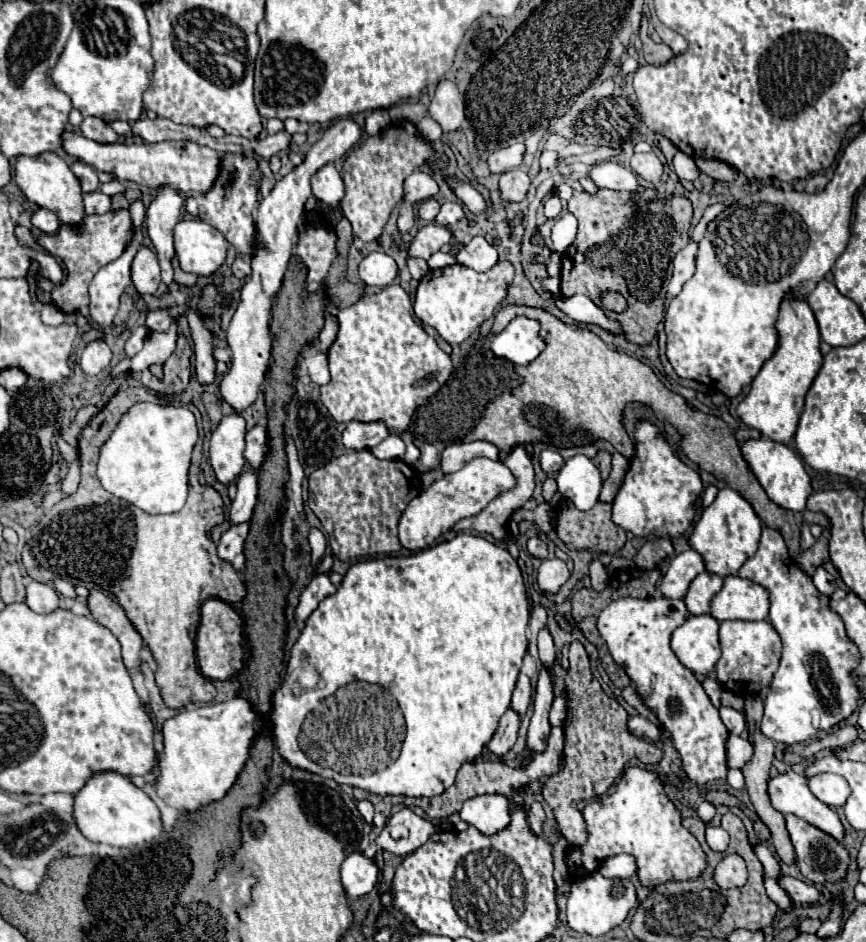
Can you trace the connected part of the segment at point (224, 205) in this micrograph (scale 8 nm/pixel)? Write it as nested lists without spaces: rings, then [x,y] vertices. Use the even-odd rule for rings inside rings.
[[[226,154],[222,158],[222,176],[218,176],[214,188],[206,196],[190,196],[186,200],[186,212],[206,220],[208,224],[216,226],[226,240],[242,254],[250,254],[254,248],[254,224],[252,224],[252,210],[258,200],[258,186],[252,180],[252,172],[256,170],[254,156],[244,154]]]

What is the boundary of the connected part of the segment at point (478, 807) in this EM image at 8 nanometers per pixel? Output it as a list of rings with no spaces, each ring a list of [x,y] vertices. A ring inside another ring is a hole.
[[[484,794],[466,800],[460,810],[460,818],[466,824],[474,826],[480,834],[490,836],[510,826],[512,810],[510,810],[510,802],[504,796]]]

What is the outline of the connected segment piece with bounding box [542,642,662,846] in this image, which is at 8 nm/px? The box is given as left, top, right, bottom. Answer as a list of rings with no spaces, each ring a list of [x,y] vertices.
[[[580,642],[570,644],[570,668],[566,674],[566,700],[568,714],[564,720],[564,768],[552,774],[542,784],[542,796],[556,814],[560,832],[570,846],[584,846],[588,832],[583,817],[570,815],[570,804],[574,800],[596,798],[610,790],[614,780],[622,774],[626,762],[638,756],[642,762],[660,762],[662,750],[636,738],[628,730],[628,712],[610,698],[600,682],[594,678],[588,654]]]

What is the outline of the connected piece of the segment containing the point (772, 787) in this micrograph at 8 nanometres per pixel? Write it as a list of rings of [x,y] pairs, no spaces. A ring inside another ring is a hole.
[[[788,770],[786,774],[778,774],[768,780],[768,796],[772,806],[782,814],[796,814],[798,818],[818,826],[826,834],[842,840],[844,828],[826,804],[822,804],[808,788],[806,778]]]

